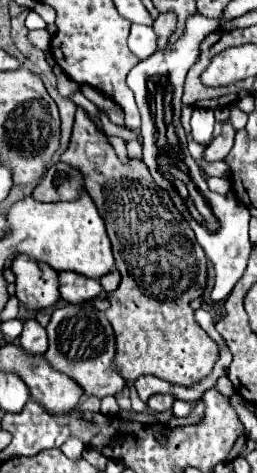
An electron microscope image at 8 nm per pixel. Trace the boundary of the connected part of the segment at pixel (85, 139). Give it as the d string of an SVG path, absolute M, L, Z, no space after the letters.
M78 107L76 111L72 139L68 149L62 153L60 161L84 173L84 189L94 199L106 223L108 237L112 241L112 253L116 259L116 269L122 275L118 289L110 293L110 309L106 309L106 317L116 333L118 353L114 361L122 377L126 381L136 381L142 375L154 375L172 385L190 387L202 377L210 375L218 359L218 347L196 323L194 309L190 307L190 301L198 299L204 293L208 281L208 261L188 221L184 221L184 217L180 217L180 211L174 209L168 193L152 181L152 175L148 173L148 167L142 161L130 159L128 163L122 163L116 157L106 135L98 129L98 125L88 117L88 113L82 107Z

